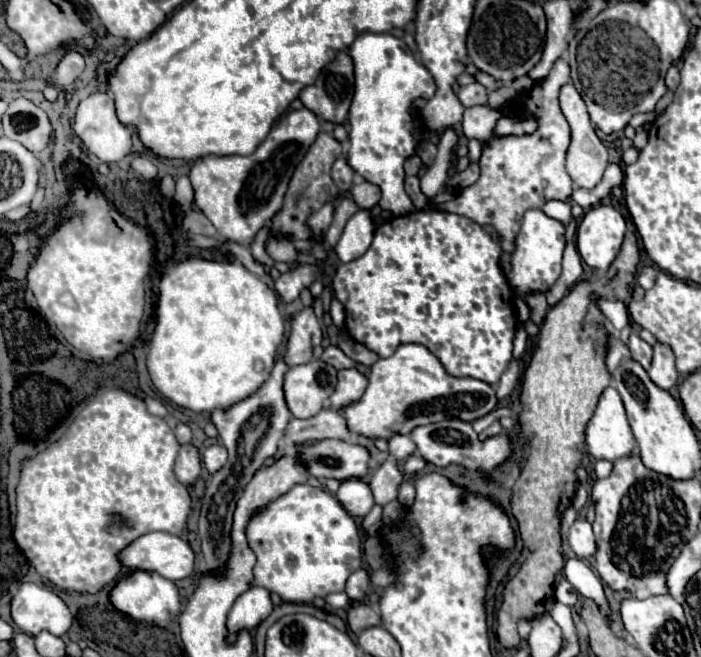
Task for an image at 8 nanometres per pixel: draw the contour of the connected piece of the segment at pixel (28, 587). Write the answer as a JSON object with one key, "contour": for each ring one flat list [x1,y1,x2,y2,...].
{"contour":[[33,582,19,586,11,600,11,618,21,632,31,636,43,630,53,636,63,636,73,622,67,604,55,592]]}

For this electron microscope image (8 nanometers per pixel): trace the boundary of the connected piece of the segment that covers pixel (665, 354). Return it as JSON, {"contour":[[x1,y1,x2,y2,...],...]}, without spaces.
{"contour":[[655,342,653,346,653,364,651,364,649,376,663,390,673,388,679,380,679,372,675,370,675,354,663,342]]}

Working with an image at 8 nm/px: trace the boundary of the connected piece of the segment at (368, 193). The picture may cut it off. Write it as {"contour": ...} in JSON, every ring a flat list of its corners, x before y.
{"contour":[[359,180,351,188,351,198,355,200,355,204,359,208,373,208,375,204,379,204,381,190,379,190,379,186,375,186,375,184,367,182,367,180]]}

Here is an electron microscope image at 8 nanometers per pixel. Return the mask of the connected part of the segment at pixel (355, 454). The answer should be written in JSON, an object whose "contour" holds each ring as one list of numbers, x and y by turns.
{"contour":[[307,440,297,444,297,460,315,478,363,478,367,474,369,452,341,440]]}

